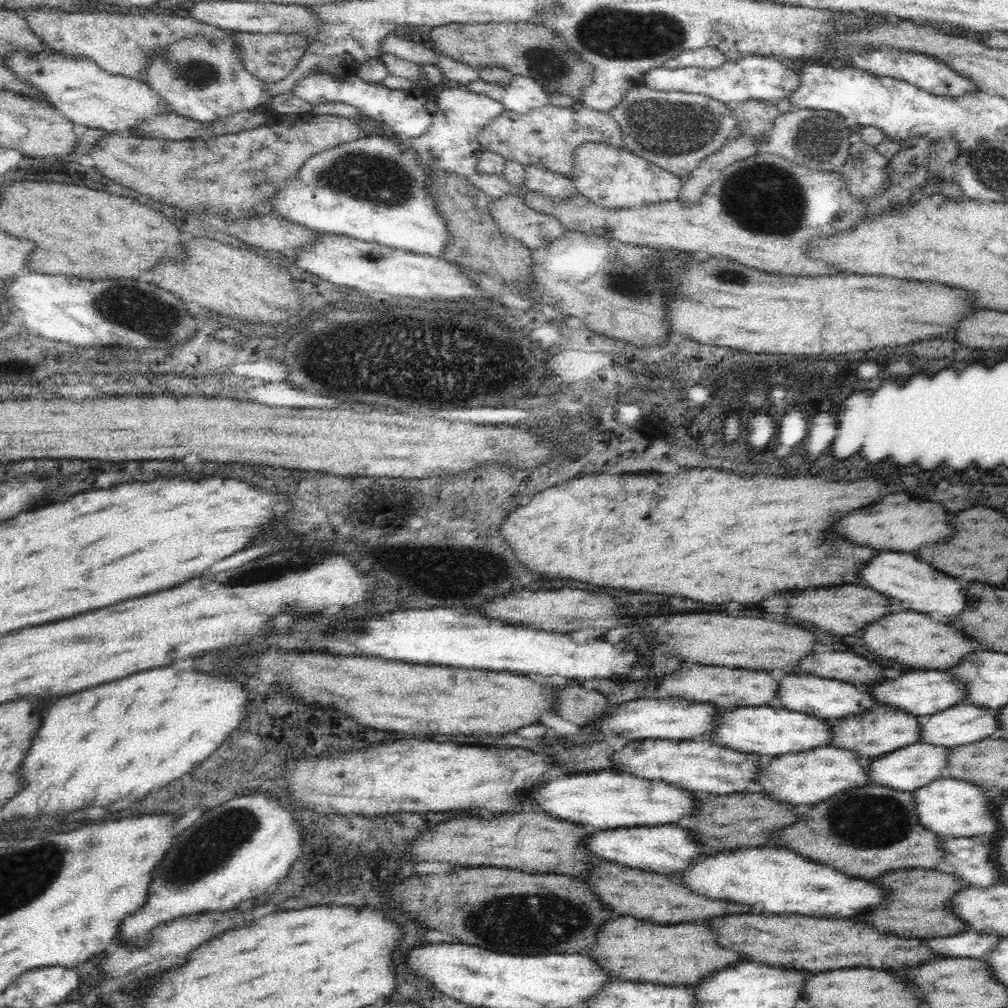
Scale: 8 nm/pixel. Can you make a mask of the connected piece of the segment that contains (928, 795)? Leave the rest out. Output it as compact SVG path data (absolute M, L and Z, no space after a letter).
M943 775L910 793L912 793L918 824L937 837L984 839L984 834L1001 831L998 830L1000 828L998 821L994 820L994 815L992 815L995 802L990 802L974 783Z

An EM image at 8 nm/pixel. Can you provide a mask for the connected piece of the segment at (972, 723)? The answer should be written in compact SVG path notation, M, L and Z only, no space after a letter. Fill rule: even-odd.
M963 703L920 719L918 727L918 742L948 748L994 737L998 722L994 710Z

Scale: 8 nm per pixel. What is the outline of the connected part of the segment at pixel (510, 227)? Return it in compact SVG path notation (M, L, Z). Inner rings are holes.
M514 194L489 199L490 214L505 236L523 242L530 250L548 246L560 238L566 229L554 216L531 210Z

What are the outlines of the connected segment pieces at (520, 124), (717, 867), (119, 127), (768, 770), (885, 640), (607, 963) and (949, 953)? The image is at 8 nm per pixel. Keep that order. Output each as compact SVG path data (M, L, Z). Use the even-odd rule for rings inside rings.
M580 100L575 101L570 107L558 107L551 104L531 110L528 114L518 114L503 110L493 118L479 133L478 144L482 152L496 152L505 160L520 162L524 167L534 165L548 169L551 172L570 178L573 173L574 150L588 142L604 143L616 148L622 148L622 131L619 124L609 115L592 108L588 108Z
M742 846L728 851L714 851L696 854L694 860L688 862L688 870L676 874L676 882L682 883L698 896L728 900L739 906L754 908L757 913L770 915L794 914L802 916L818 916L828 919L848 919L850 916L870 911L870 906L880 907L884 902L884 891L869 879L855 879L828 865L818 864L800 855L776 846Z
M12 53L1 60L22 80L41 90L49 104L74 124L101 128L108 132L126 133L164 113L174 113L161 94L146 82L120 75L108 74L92 61L62 53L38 53L33 57Z
M830 746L812 748L812 750L800 750L788 754L767 757L759 763L758 774L754 778L751 791L764 793L764 795L790 806L798 804L816 804L830 795L858 788L866 784L864 766L857 762L856 753L849 750Z
M896 612L874 620L870 626L862 630L862 642L870 652L876 652L886 660L896 660L898 664L906 664L916 670L930 666L934 670L948 670L978 646L952 626L940 624L930 616L916 612Z
M630 916L602 924L596 932L596 944L587 956L616 980L680 987L690 986L714 970L744 960L738 954L720 948L716 934L704 924L656 926Z
M964 930L950 938L922 938L918 941L926 943L930 952L942 954L944 958L982 959L988 950L998 942L999 936L980 934L974 930Z

